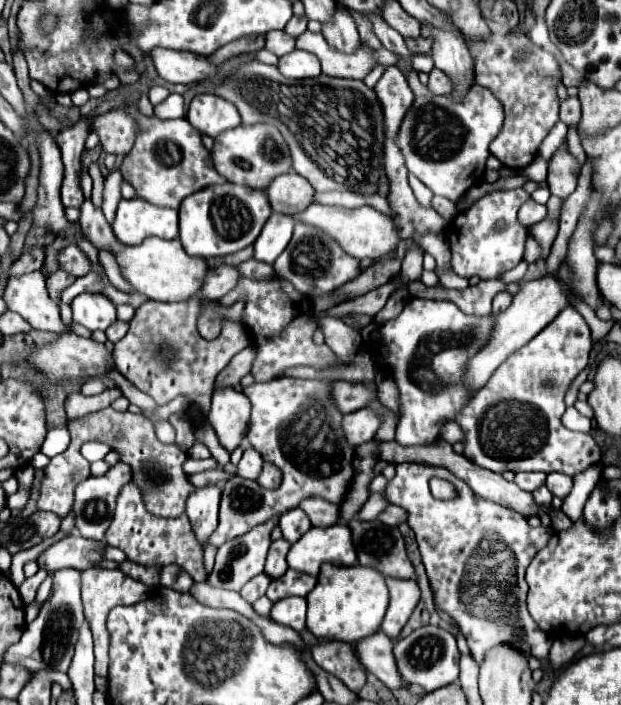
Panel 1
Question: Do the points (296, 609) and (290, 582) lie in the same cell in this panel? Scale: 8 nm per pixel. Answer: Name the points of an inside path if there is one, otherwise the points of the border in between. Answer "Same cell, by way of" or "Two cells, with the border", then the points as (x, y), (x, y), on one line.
Two cells, with the border (274, 603), (278, 602), (278, 600), (282, 600), (282, 598), (289, 598), (294, 596), (305, 597)

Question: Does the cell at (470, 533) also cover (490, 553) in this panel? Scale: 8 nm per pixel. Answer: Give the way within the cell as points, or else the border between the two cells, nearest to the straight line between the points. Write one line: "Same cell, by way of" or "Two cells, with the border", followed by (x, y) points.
Same cell, by way of (491, 538)

